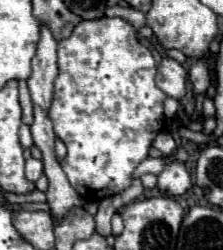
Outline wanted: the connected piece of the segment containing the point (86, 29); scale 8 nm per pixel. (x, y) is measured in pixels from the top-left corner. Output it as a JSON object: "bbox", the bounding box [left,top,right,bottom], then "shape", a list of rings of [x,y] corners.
{"bbox":[50,17,166,201],"shape":[[[102,17],[82,21],[68,39],[58,43],[58,69],[60,75],[54,81],[50,119],[54,123],[54,133],[66,143],[68,149],[66,157],[60,161],[62,169],[70,185],[88,201],[118,195],[130,185],[132,171],[148,157],[148,149],[164,125],[162,103],[166,95],[154,83],[156,61],[152,53],[136,39],[136,29],[126,19]]]}

